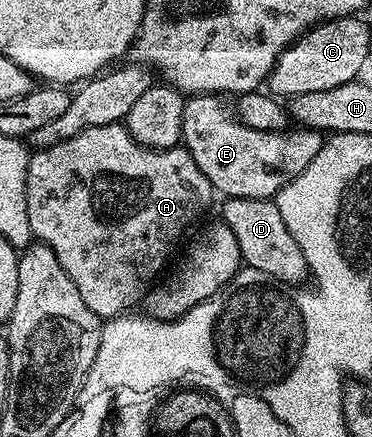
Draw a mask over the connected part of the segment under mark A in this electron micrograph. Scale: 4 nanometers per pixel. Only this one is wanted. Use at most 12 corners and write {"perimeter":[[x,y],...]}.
{"perimeter":[[125,123],[37,149],[25,223],[92,314],[141,305],[215,199]]}

